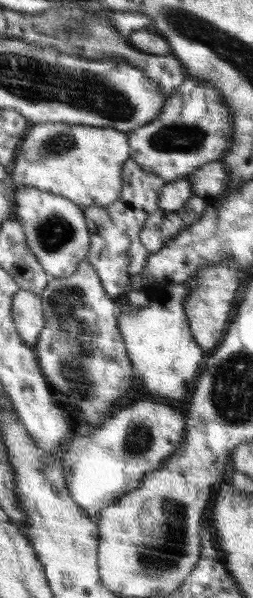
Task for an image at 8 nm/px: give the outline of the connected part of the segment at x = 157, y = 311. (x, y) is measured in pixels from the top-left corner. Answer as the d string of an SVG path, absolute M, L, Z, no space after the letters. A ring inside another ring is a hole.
M172 284L167 293L158 300L153 300L149 306L133 311L129 302L122 299L118 302L118 324L126 340L127 354L139 373L143 386L155 398L162 402L183 402L199 379L199 366L203 364L205 350L194 339L187 309L184 308L185 296L189 296L189 285Z

